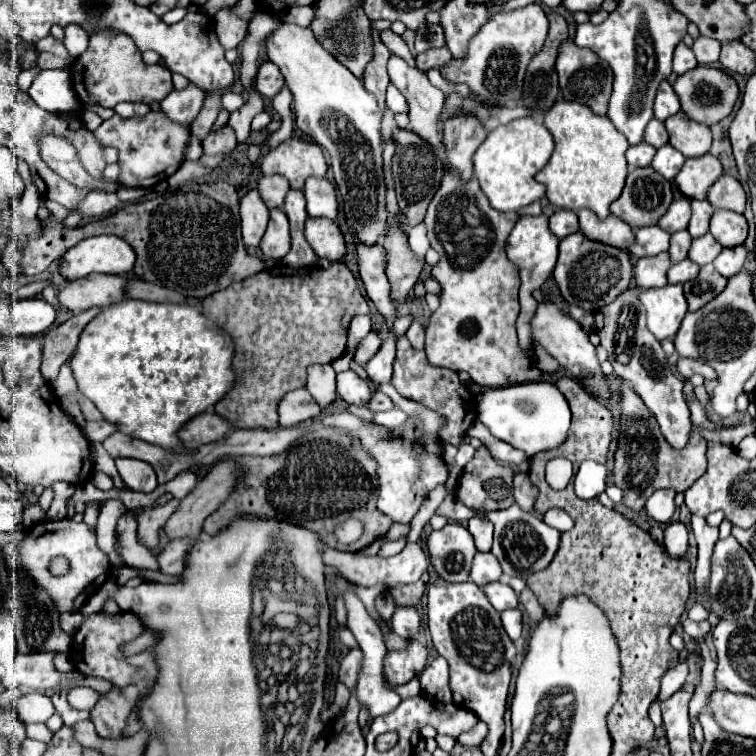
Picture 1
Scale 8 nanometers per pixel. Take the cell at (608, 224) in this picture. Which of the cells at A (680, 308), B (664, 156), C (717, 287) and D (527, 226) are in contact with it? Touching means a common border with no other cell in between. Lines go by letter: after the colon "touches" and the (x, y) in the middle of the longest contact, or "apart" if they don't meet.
A: apart
B: apart
C: apart
D: apart

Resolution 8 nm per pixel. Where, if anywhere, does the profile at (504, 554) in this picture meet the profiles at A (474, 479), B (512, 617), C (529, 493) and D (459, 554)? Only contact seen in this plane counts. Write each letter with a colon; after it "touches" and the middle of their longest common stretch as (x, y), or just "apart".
A: touches (499, 509)
B: apart
C: touches (522, 508)
D: apart

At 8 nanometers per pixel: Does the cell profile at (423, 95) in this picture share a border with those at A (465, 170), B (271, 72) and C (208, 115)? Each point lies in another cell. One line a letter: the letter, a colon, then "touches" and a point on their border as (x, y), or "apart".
A: touches (442, 136)
B: apart
C: apart

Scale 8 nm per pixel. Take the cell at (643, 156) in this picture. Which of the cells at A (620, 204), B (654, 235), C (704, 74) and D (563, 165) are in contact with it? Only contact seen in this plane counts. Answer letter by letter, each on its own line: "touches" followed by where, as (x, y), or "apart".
A: touches (639, 167)
B: apart
C: apart
D: touches (626, 159)

